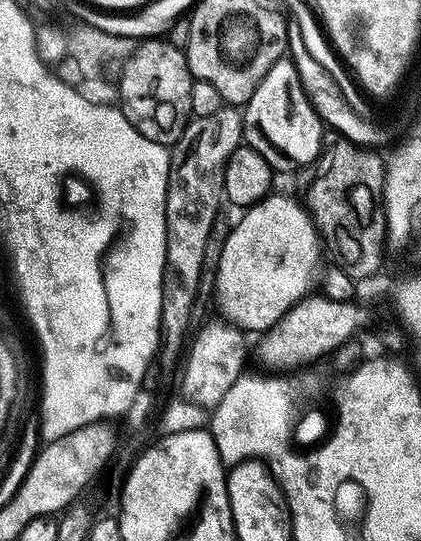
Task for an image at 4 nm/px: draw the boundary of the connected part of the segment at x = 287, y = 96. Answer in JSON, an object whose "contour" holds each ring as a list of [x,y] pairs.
{"contour":[[[287,57],[279,58],[266,72],[262,84],[250,96],[243,107],[243,141],[258,156],[265,158],[273,171],[296,170],[299,166],[308,166],[320,154],[320,145],[324,142],[326,127],[316,114],[316,109],[306,96],[296,71],[296,65]]]}

